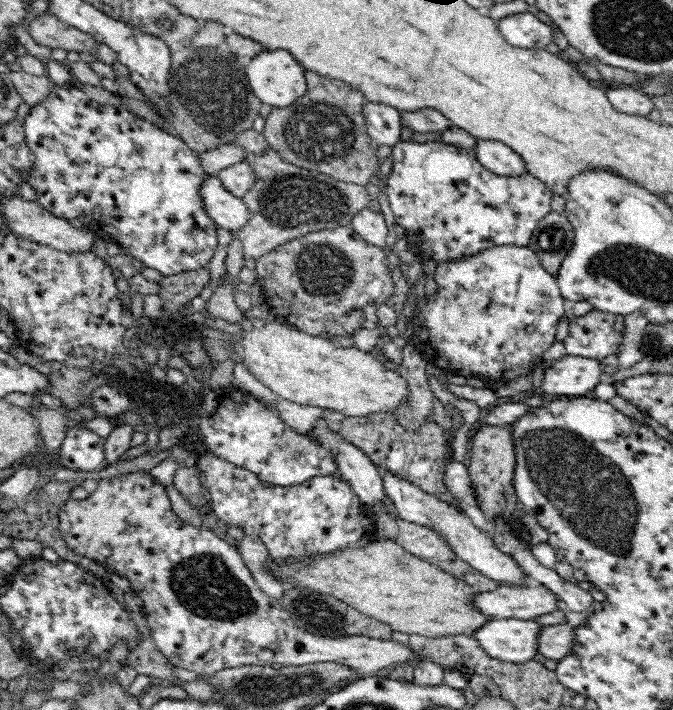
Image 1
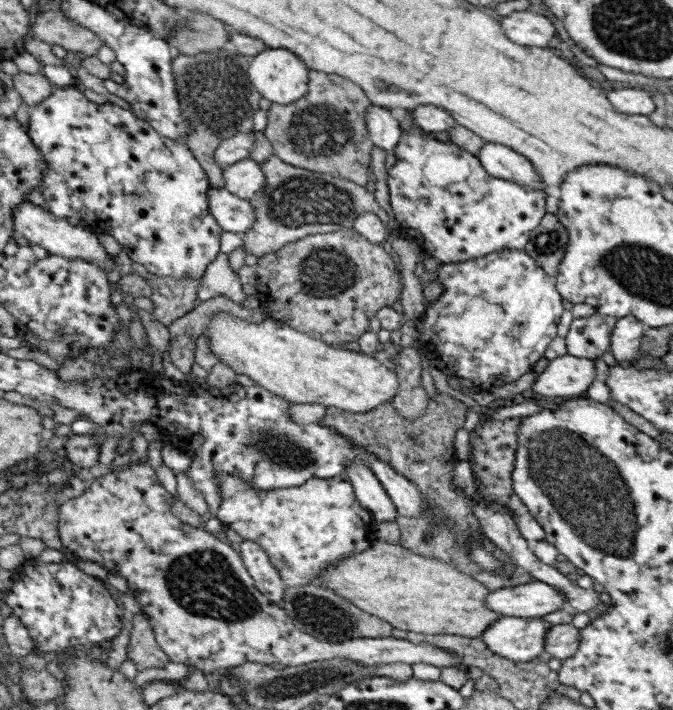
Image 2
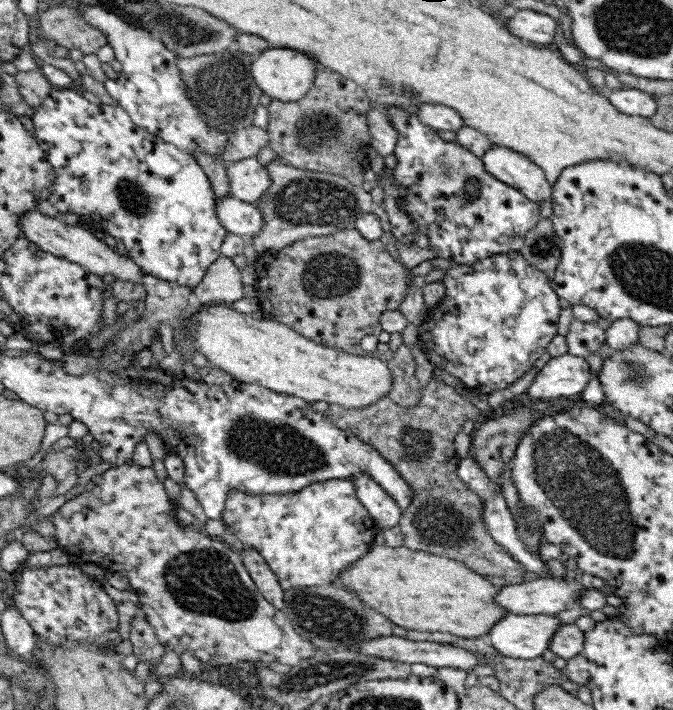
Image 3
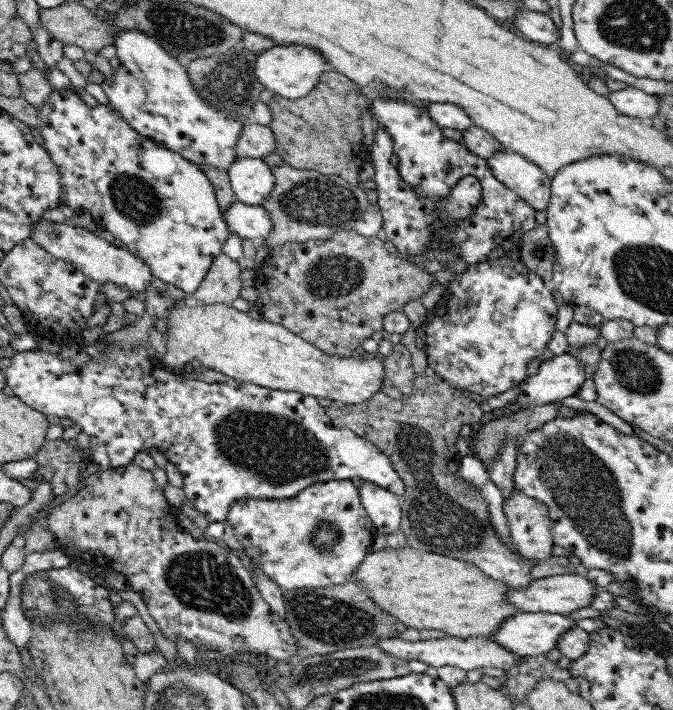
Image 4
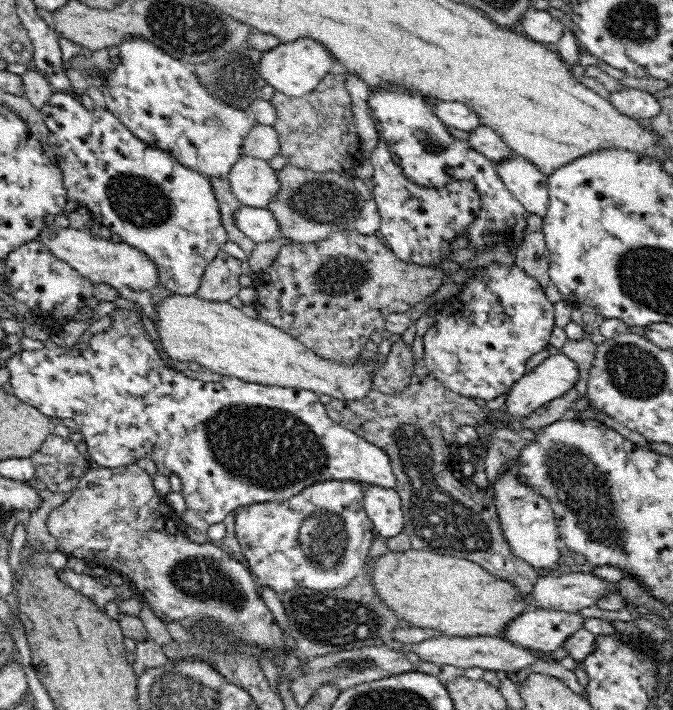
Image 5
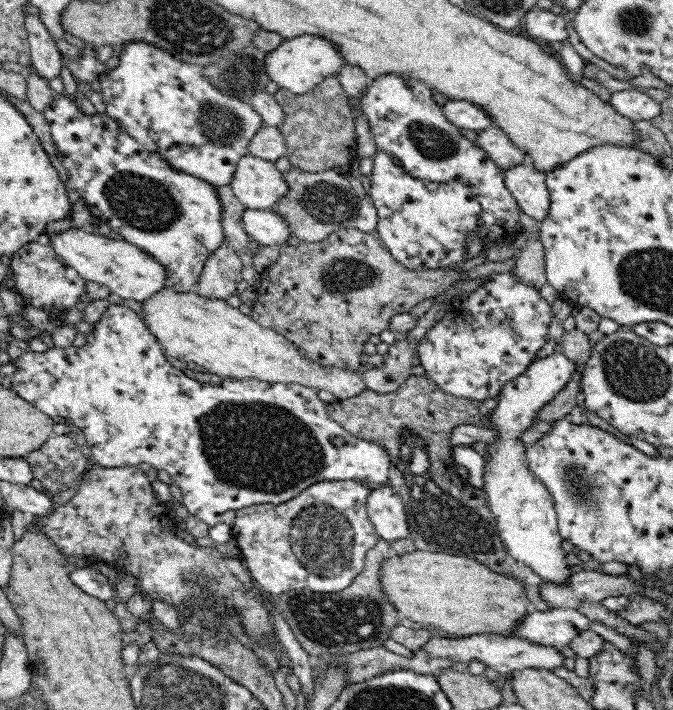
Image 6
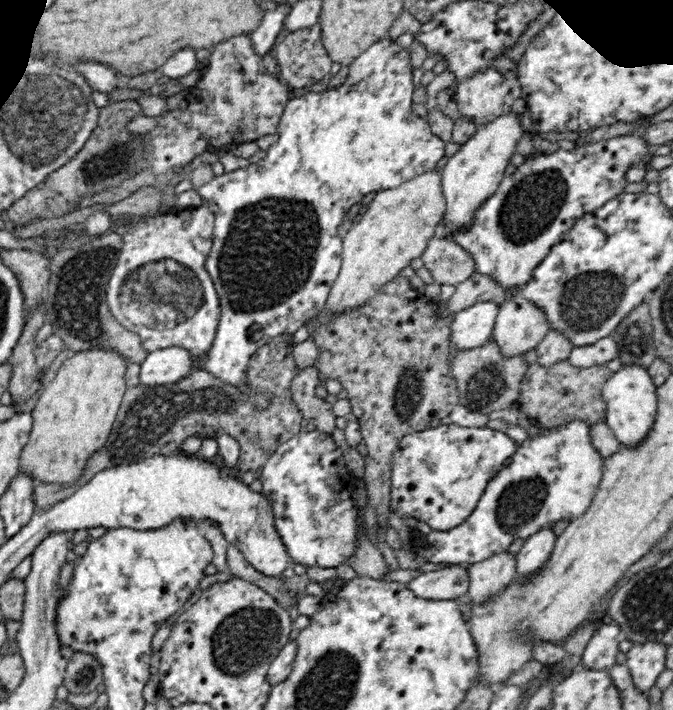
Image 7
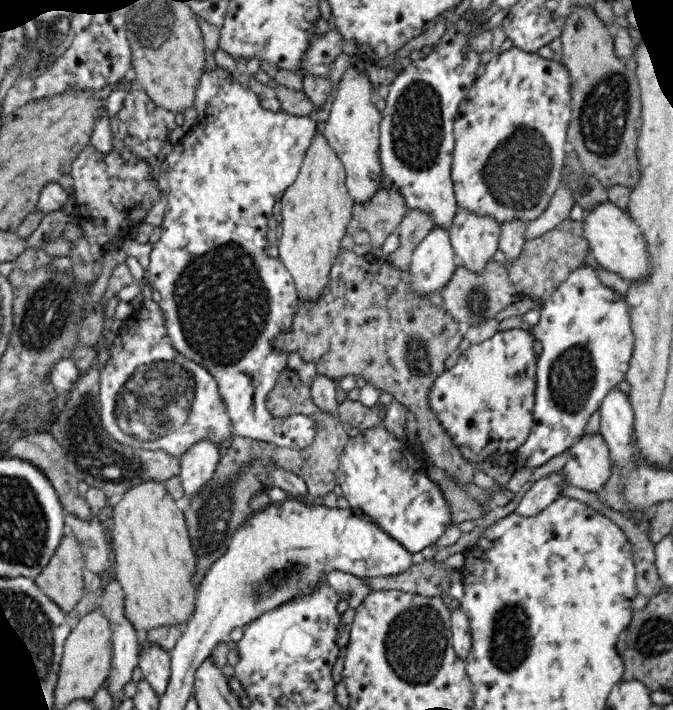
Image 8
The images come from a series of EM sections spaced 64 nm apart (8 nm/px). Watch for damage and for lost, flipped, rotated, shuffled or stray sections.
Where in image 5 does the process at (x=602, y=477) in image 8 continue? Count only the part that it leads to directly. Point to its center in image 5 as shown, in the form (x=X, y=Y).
(x=483, y=139)

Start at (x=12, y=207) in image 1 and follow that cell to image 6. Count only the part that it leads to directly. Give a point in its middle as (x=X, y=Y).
(x=131, y=273)

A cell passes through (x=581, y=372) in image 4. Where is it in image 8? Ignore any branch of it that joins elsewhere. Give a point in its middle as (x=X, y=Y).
(x=278, y=556)

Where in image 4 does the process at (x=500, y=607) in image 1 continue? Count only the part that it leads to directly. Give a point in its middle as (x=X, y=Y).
(x=562, y=594)

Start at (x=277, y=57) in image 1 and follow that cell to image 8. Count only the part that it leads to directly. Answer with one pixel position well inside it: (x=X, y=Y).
(x=617, y=245)

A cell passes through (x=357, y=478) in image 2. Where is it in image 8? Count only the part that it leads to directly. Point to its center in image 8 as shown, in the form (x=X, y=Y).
(x=197, y=464)

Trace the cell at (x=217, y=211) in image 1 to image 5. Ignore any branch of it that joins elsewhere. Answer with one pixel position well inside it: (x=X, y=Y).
(x=260, y=225)

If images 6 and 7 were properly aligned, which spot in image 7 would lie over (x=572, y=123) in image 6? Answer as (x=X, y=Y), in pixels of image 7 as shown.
(x=502, y=641)

